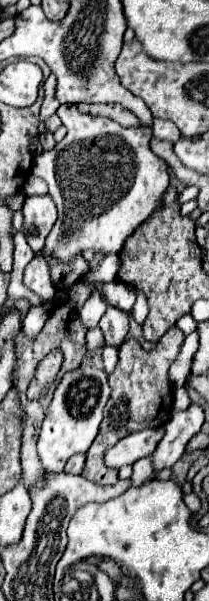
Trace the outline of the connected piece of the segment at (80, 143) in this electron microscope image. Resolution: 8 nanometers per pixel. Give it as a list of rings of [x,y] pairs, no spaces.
[[[59,106],[57,116],[67,128],[67,136],[51,152],[43,152],[39,158],[33,160],[31,174],[43,178],[49,184],[49,196],[59,206],[59,220],[49,232],[45,248],[35,254],[35,258],[25,266],[23,272],[23,284],[41,297],[43,304],[49,303],[56,293],[50,277],[51,260],[69,264],[77,254],[85,250],[103,254],[121,252],[125,240],[135,232],[139,224],[143,224],[151,216],[169,186],[167,164],[149,148],[151,128],[123,128],[113,120],[81,114],[75,106]]]

